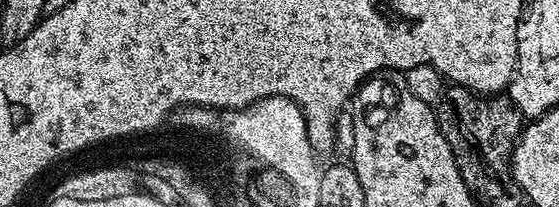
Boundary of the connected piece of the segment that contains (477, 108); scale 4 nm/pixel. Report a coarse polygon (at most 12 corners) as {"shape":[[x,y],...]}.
{"shape":[[451,84],[455,117],[495,183],[513,190],[510,159],[524,128],[506,95]]}

